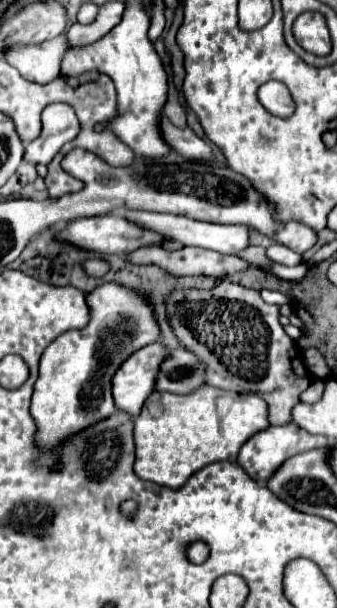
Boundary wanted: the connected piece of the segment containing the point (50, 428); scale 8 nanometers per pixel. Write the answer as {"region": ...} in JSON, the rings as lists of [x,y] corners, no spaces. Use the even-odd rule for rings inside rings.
{"region":[[[118,284],[98,286],[88,298],[90,324],[84,330],[68,330],[58,336],[40,358],[40,374],[34,384],[30,414],[36,422],[34,444],[40,450],[36,466],[58,468],[60,448],[68,438],[116,412],[110,394],[110,380],[116,368],[138,348],[156,342],[158,324],[146,300]]]}

